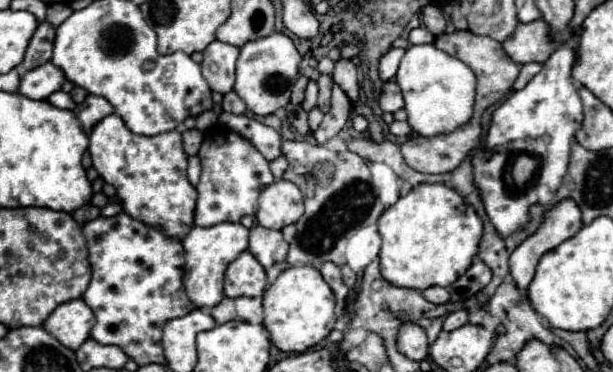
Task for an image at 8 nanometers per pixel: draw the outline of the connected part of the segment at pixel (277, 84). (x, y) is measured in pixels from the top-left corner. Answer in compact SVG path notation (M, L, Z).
M273 32L265 38L257 38L247 42L241 48L237 58L237 78L235 78L235 92L247 104L247 108L259 116L273 114L277 108L289 104L291 88L297 80L301 56L293 44L293 40L281 32Z

